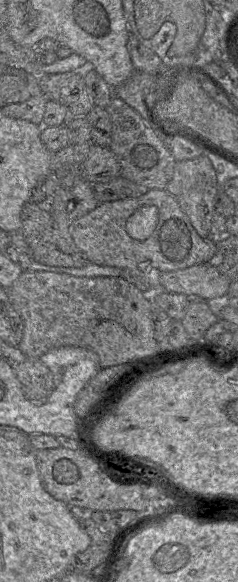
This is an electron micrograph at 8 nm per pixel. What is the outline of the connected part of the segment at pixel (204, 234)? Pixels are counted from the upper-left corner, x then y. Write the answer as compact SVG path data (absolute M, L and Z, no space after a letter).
M207 155L193 159L176 161L173 177L165 190L177 201L181 210L187 215L198 235L205 240L218 238L212 228L212 217L215 213L215 198L220 192L216 172Z

